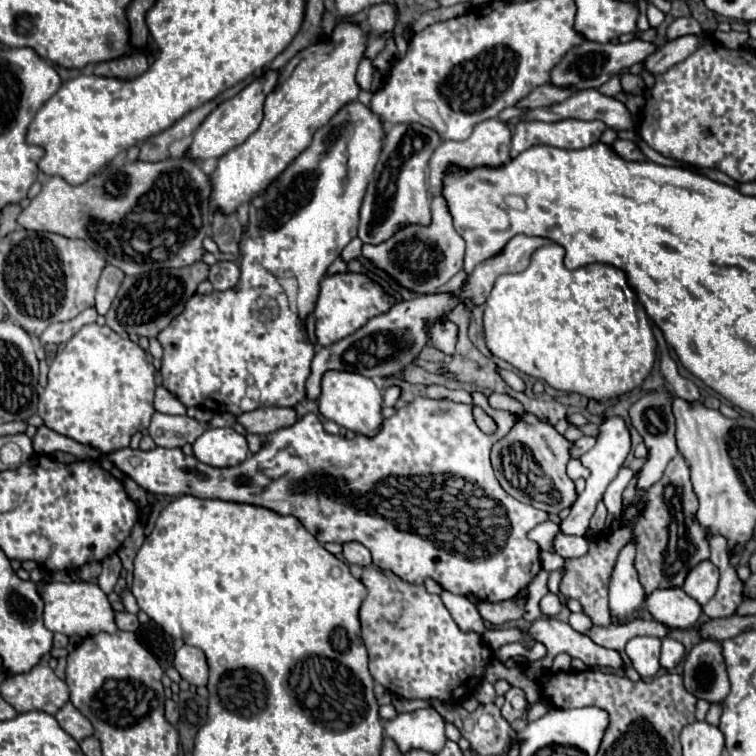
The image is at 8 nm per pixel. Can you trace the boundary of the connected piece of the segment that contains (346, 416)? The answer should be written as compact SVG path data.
M330 370L330 374L326 374L326 378L322 378L322 394L318 398L318 406L320 412L326 420L336 422L338 426L352 430L356 434L362 436L376 436L380 432L382 426L382 394L378 390L378 386L362 376L362 374L354 374L354 372L334 372Z

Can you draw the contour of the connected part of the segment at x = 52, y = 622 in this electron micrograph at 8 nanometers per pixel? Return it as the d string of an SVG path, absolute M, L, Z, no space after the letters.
M46 582L38 584L38 594L44 600L44 626L52 632L62 632L66 636L94 636L98 632L116 632L114 626L114 610L94 582Z

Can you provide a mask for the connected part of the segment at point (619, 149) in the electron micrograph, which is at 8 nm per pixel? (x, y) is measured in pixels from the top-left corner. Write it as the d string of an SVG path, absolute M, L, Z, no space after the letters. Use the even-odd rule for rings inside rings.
M616 140L610 148L624 160L644 160L644 154L636 148L632 140Z

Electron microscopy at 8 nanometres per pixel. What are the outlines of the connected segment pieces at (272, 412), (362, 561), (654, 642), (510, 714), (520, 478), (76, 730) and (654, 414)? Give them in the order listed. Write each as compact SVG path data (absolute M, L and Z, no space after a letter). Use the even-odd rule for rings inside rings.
M258 408L236 416L236 422L250 434L270 434L280 428L292 426L296 422L294 408Z
M346 542L346 544L342 544L342 554L348 560L348 564L358 564L358 566L372 564L370 550L366 546L362 546L360 542Z
M636 636L626 644L626 654L636 672L646 680L660 670L660 638Z
M510 688L506 694L506 702L502 706L502 716L508 722L514 722L516 718L524 716L526 710L528 710L528 702L526 702L524 692L520 688Z
M532 412L514 414L516 424L512 430L492 446L492 468L500 486L520 502L540 508L548 514L558 514L576 500L574 482L566 474L566 464L570 460L570 442L558 434L558 430L534 416ZM532 452L532 458L530 458Z
M66 702L66 704L54 714L54 718L58 720L58 724L60 724L76 742L80 742L82 738L92 736L92 732L94 732L90 720L88 720L86 716L82 716L70 702Z
M656 390L652 394L642 396L632 408L630 408L630 418L634 428L642 434L644 444L648 448L648 458L638 474L638 486L642 490L650 488L654 482L658 482L658 478L662 478L666 464L678 454L676 450L676 442L674 442L674 414L670 410L670 398L672 394L668 390Z

